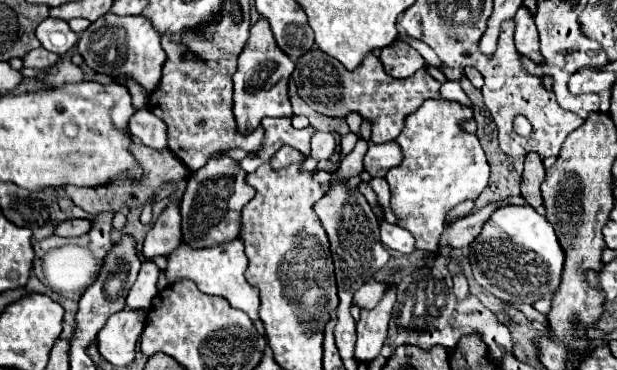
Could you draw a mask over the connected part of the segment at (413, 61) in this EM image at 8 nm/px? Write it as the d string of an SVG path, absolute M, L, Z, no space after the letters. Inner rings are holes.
M397 41L395 45L383 49L379 59L391 77L409 77L411 73L425 67L423 57L403 41Z

